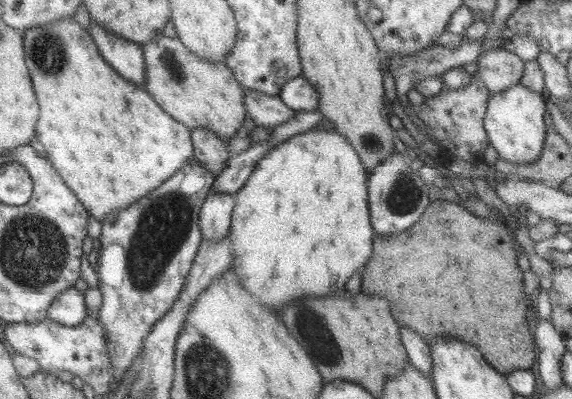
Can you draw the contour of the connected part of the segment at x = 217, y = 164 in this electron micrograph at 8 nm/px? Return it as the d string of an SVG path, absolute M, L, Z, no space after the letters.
M196 127L190 131L193 157L214 175L220 173L226 167L229 154L227 144L212 131L204 127Z

